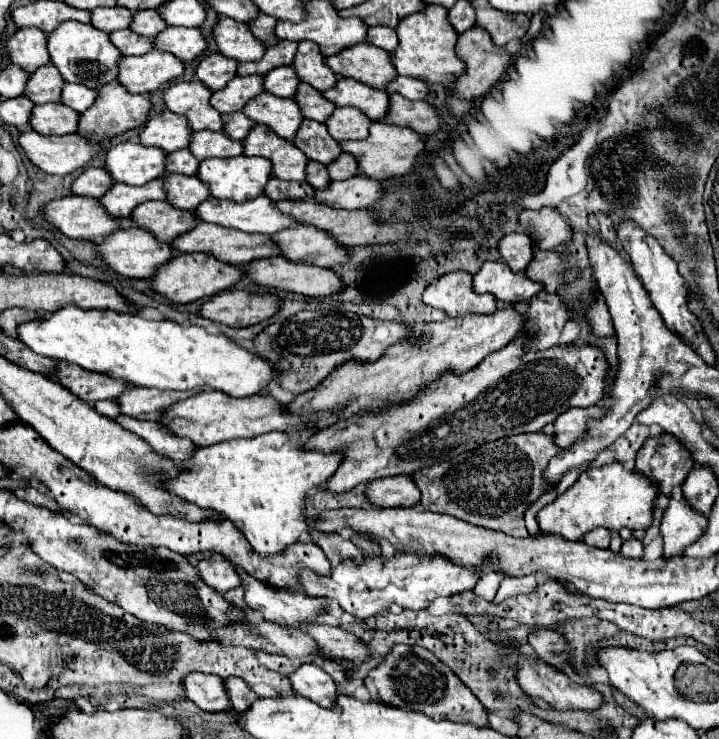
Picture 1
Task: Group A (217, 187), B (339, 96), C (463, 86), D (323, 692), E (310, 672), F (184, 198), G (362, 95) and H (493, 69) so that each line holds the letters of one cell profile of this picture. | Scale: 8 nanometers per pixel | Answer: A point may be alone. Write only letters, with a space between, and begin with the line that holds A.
A
B G
C H
D E
F

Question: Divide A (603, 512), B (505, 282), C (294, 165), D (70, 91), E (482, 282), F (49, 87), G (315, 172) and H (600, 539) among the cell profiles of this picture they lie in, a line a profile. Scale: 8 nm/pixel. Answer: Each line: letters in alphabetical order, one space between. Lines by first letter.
A
B E
C
D
F
G
H

